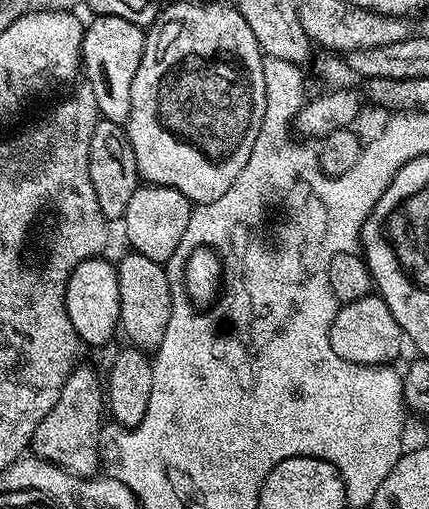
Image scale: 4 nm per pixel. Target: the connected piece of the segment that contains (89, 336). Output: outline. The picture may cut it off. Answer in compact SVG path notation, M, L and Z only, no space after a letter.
M106 256L89 258L80 264L70 276L66 285L66 307L68 320L76 328L79 343L90 346L102 346L110 342L120 330L120 280L118 267Z

